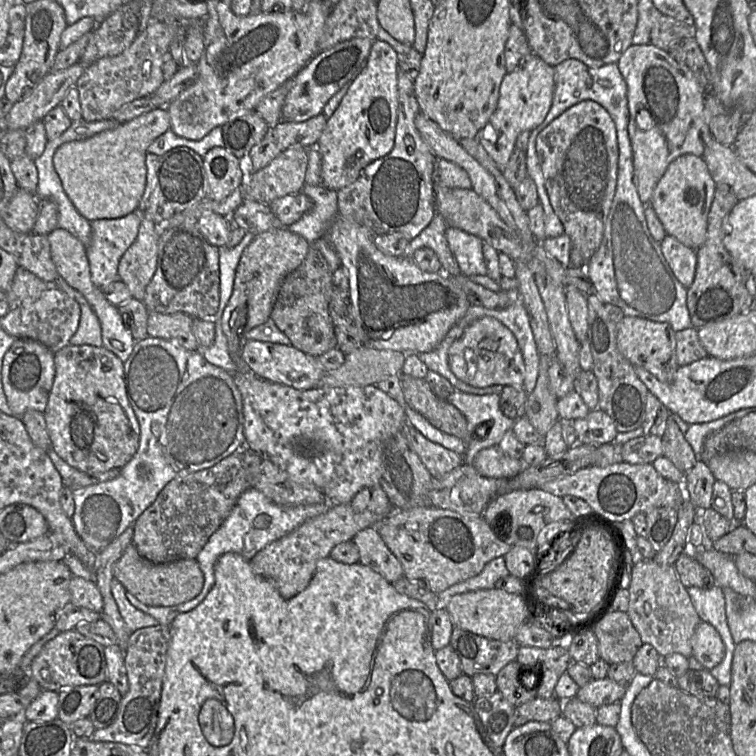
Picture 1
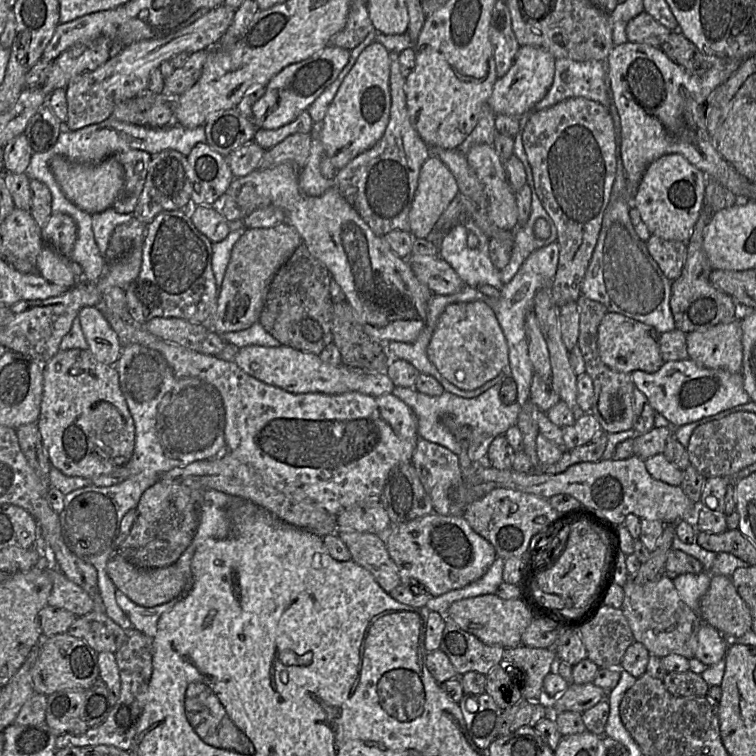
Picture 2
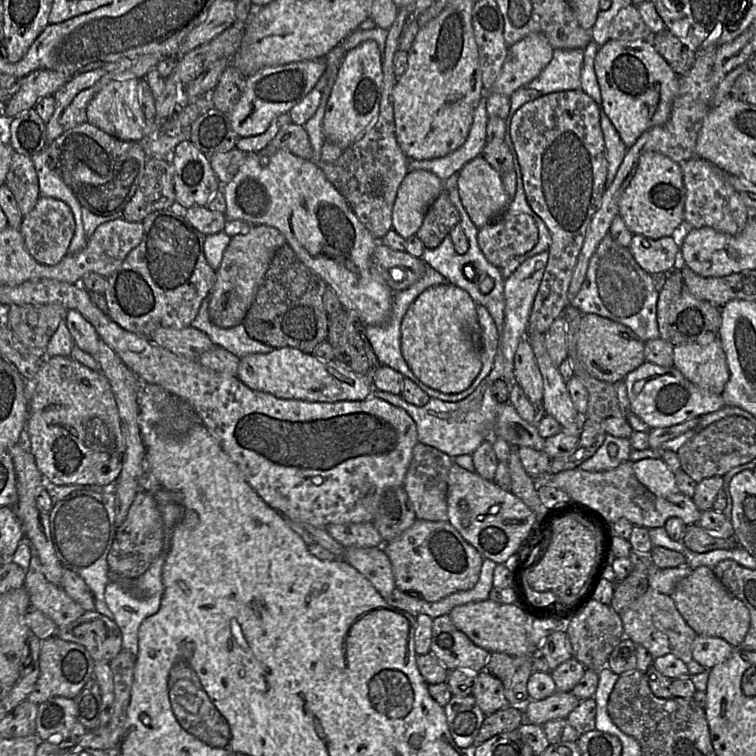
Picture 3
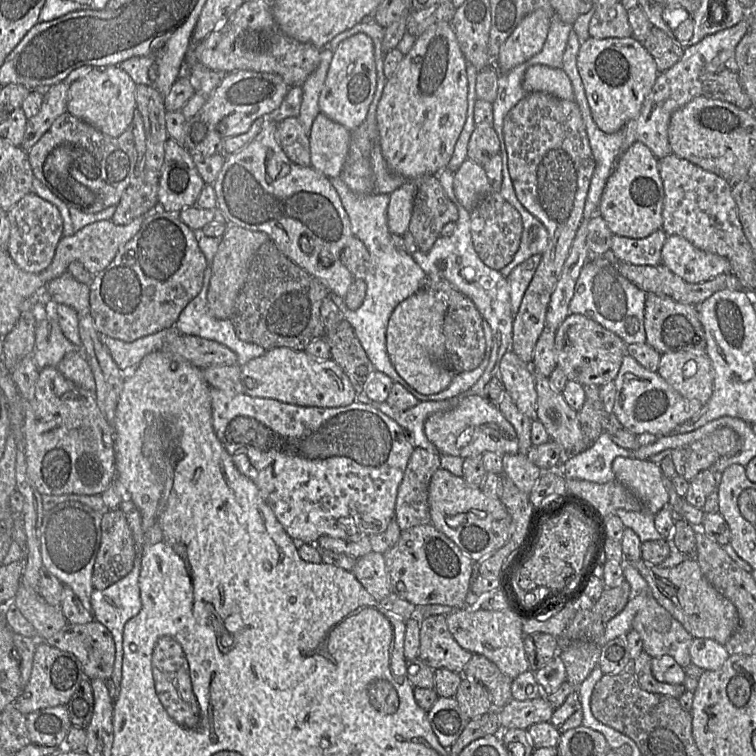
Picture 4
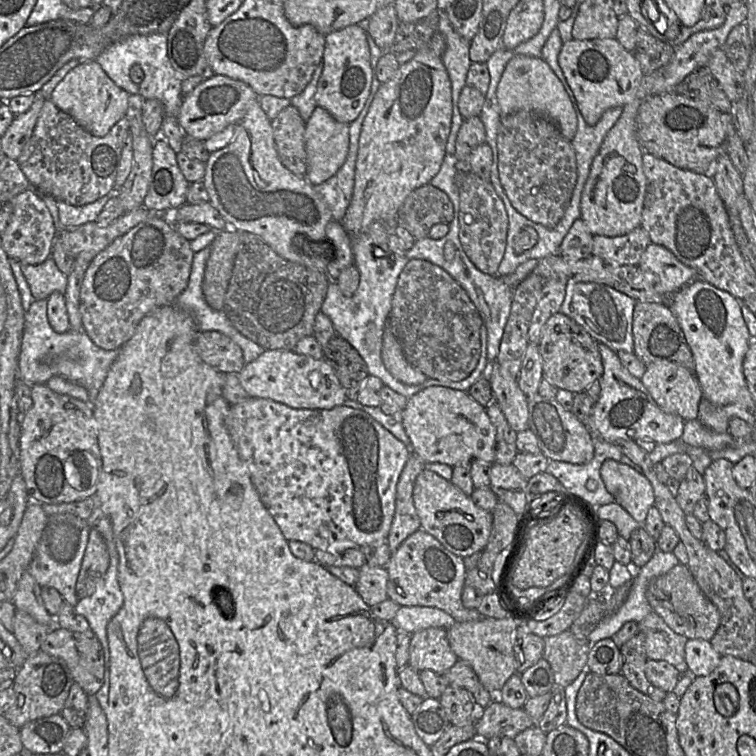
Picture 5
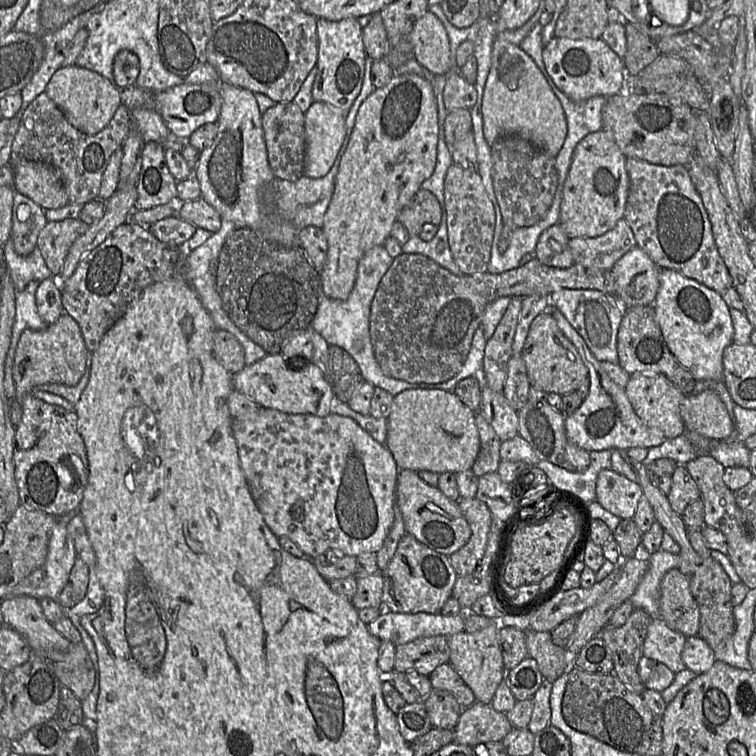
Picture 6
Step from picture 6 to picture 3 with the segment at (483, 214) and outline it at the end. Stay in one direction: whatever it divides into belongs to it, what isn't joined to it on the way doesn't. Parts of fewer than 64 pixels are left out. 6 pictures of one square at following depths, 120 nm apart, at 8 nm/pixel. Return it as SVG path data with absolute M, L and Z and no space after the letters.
M509 210L479 228L478 232L479 248L488 262L499 269L530 251L538 239L539 231L534 219Z

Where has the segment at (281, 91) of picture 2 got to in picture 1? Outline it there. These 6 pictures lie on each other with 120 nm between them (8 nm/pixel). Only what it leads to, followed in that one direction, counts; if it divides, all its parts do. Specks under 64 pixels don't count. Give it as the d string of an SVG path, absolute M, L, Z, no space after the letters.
M353 38L318 51L317 54L289 81L281 121L301 122L319 115L328 100L353 76L363 69L371 51L373 40Z

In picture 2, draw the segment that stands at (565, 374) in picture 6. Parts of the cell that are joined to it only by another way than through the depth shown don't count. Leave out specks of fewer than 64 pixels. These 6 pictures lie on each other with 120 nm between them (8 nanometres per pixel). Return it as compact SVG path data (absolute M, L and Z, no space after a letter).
M608 312L598 327L598 346L603 362L610 368L632 373L636 370L648 373L657 372L664 363L661 357L658 338L660 334L651 326L621 314Z

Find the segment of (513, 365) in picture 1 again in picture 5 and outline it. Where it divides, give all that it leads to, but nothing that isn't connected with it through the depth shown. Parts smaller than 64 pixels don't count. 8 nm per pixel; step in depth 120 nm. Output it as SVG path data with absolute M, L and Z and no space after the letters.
M385 328L383 333L381 358L390 374L404 384L419 385L428 379L408 363L401 345L388 328Z

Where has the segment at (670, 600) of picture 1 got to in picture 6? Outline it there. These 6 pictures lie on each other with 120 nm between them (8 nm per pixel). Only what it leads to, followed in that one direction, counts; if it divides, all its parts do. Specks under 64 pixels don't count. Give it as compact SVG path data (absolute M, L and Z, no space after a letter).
M654 618L648 627L643 656L666 665L675 674L686 669L682 651L687 637L669 628L661 618Z

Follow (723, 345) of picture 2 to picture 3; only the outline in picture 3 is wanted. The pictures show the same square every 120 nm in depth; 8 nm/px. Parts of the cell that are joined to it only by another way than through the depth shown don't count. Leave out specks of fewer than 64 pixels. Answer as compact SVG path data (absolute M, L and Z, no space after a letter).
M719 339L708 345L675 346L673 367L709 394L721 394L730 377L726 355Z

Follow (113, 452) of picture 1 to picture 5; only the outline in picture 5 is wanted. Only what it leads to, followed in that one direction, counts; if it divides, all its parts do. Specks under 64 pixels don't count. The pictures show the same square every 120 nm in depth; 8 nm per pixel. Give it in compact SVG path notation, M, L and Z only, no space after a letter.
M34 384L32 405L21 419L20 472L31 502L41 504L71 503L94 496L102 472L97 424L92 405L51 390L47 384Z

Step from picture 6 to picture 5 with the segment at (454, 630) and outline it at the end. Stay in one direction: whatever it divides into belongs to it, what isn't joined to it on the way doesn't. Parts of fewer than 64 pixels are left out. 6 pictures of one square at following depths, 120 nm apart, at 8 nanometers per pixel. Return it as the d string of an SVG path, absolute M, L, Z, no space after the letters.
M401 606L390 621L397 631L413 634L430 627L450 628L456 621L452 616L435 607Z

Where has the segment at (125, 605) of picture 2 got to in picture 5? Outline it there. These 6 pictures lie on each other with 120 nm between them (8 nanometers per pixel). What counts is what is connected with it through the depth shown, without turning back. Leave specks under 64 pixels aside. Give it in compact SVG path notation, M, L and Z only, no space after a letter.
M113 541L106 542L106 544L110 555L110 565L107 572L97 583L94 592L80 599L74 606L75 612L87 619L89 628L94 632L102 645L104 670L108 670L109 666L107 625L120 610L124 601L117 579L118 554L115 543Z

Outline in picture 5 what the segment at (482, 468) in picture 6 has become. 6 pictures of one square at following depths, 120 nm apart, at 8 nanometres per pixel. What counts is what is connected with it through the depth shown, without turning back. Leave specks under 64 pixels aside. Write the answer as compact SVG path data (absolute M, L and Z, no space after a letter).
M497 403L486 408L491 423L496 429L495 462L496 464L508 465L518 454L516 447L517 434L507 422L503 412Z

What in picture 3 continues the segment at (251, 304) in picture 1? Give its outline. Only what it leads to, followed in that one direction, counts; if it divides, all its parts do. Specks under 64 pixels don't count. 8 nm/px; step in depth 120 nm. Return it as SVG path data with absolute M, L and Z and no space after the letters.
M267 225L252 226L246 234L231 238L216 270L215 284L210 294L208 312L215 326L228 329L243 324L276 250L285 244L285 236Z

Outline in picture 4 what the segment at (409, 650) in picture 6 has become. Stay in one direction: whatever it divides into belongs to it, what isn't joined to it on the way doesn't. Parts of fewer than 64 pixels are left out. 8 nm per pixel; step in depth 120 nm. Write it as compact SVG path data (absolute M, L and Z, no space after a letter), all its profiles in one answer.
M433 615L421 621L418 659L427 666L462 673L472 655L450 633L446 615Z

